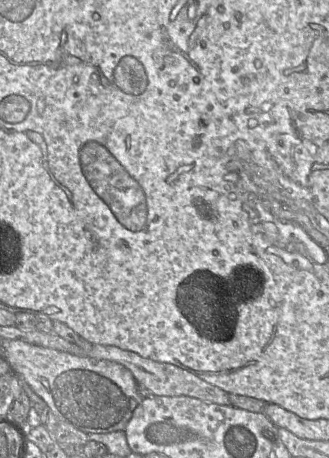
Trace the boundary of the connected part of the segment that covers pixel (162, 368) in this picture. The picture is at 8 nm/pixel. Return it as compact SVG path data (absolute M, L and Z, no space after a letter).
M93 344L86 357L96 360L109 360L123 365L132 373L139 388L141 388L141 390L148 395L183 395L218 405L230 405L229 394L227 392L174 364L163 363L144 358L135 352L123 350L117 346L100 344Z

